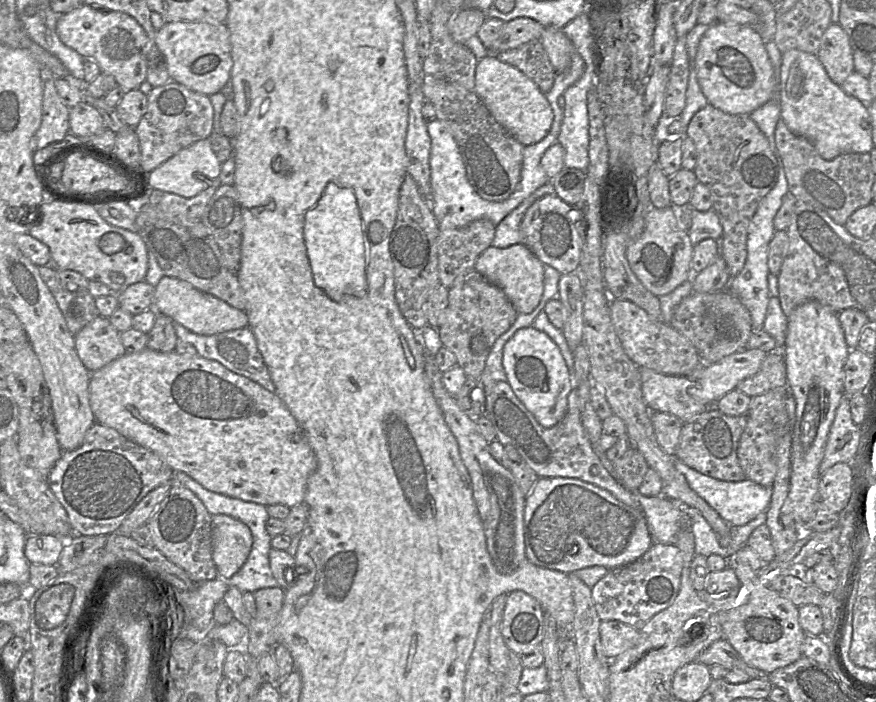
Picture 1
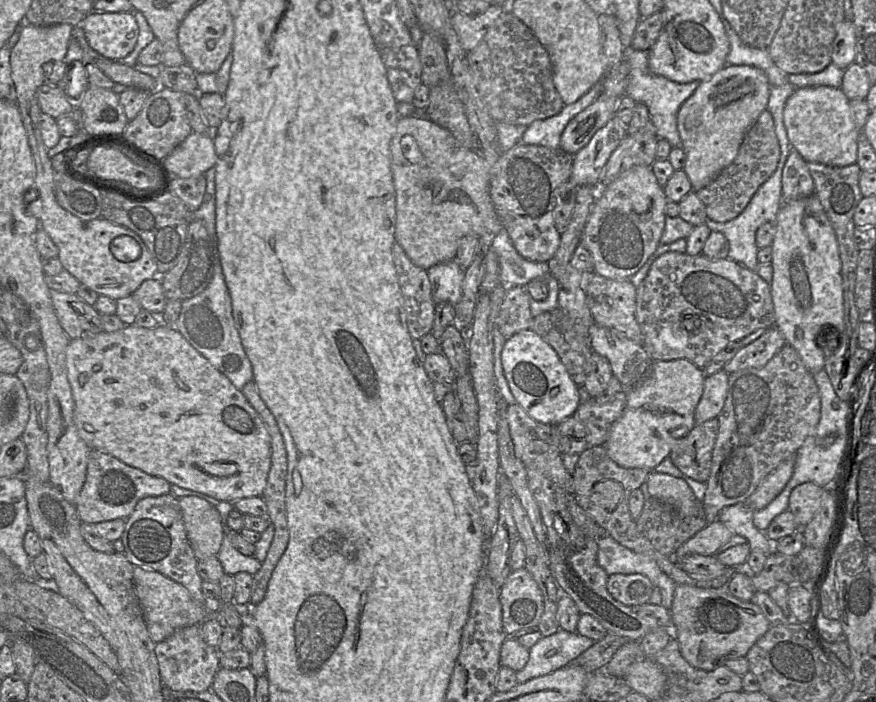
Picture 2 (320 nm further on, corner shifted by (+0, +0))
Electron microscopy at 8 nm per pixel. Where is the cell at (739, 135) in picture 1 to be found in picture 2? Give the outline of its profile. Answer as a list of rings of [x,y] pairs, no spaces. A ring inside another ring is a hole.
[[[764,110],[746,133],[733,162],[706,187],[696,192],[705,206],[707,217],[715,222],[728,222],[739,216],[759,187],[774,173],[780,160],[780,145],[772,114]]]

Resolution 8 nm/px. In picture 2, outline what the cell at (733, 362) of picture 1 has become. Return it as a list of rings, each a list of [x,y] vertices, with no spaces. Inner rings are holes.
[[[687,359],[653,361],[646,378],[635,387],[626,389],[626,407],[620,418],[612,424],[603,445],[608,456],[624,468],[654,470],[696,425],[694,412],[703,393],[704,379],[702,369]]]

